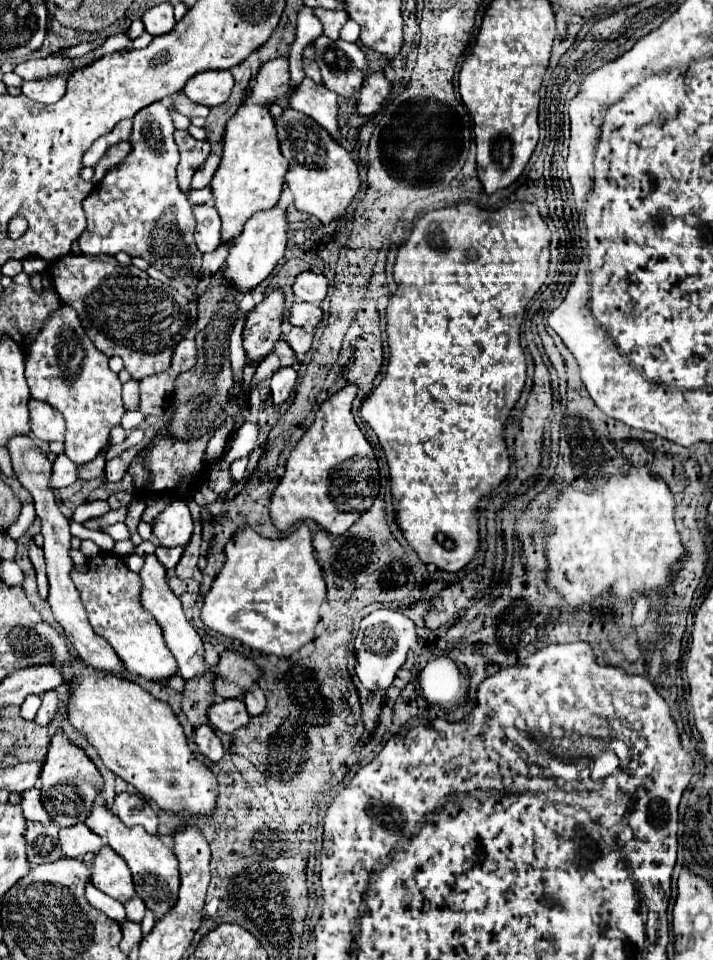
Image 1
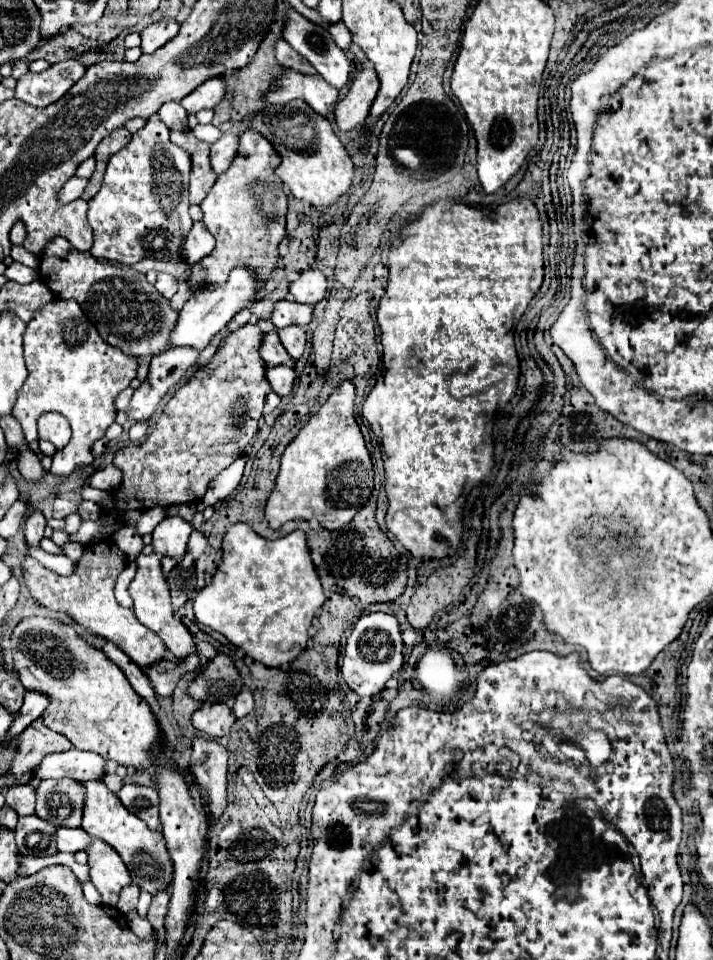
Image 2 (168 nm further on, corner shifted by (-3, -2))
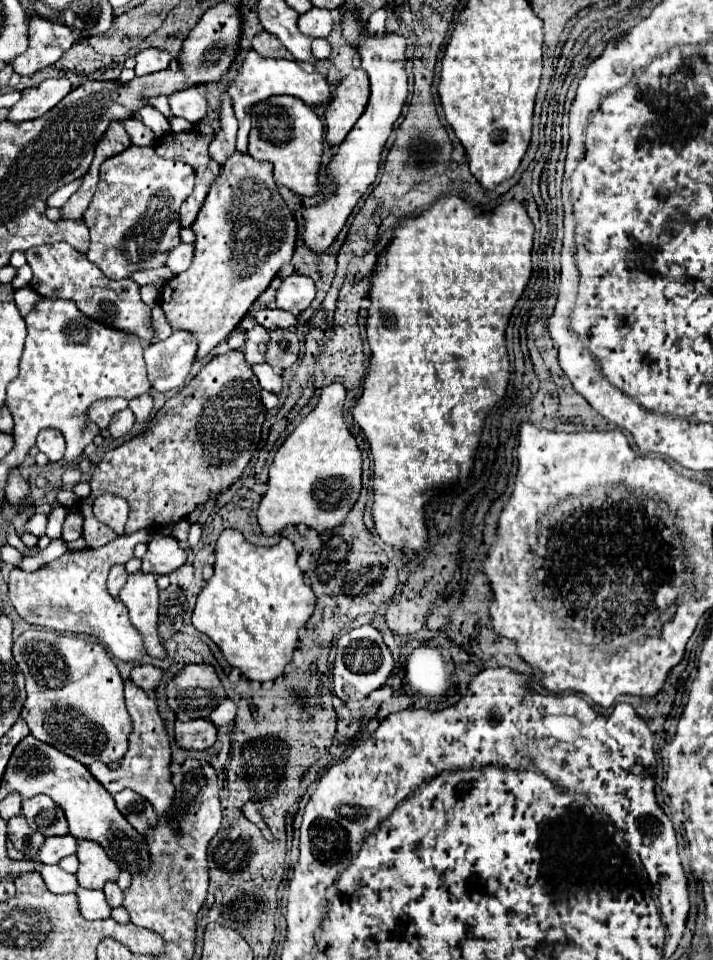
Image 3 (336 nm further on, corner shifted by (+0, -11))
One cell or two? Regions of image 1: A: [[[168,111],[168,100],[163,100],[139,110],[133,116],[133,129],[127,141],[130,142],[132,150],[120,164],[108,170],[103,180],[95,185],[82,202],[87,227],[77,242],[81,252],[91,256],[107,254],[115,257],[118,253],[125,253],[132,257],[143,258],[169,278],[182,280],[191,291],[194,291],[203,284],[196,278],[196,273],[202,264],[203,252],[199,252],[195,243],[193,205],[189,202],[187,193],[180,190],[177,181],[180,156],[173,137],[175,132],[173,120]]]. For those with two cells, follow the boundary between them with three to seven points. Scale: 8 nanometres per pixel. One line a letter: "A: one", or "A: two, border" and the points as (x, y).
A: one

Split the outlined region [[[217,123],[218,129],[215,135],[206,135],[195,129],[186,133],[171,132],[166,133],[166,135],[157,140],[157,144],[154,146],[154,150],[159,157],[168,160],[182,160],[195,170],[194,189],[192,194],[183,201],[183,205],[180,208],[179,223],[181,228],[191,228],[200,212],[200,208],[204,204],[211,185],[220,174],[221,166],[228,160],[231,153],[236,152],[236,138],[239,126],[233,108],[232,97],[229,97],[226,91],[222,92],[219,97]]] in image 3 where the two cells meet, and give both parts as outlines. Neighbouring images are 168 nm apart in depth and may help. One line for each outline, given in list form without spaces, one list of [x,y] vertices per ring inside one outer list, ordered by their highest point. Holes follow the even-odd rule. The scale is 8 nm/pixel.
[[[222,92],[219,97],[218,129],[209,145],[209,154],[212,160],[222,166],[230,154],[236,152],[236,138],[239,129],[238,121],[233,108],[232,97],[228,92]]]
[[[192,130],[186,133],[166,133],[162,138],[157,140],[154,150],[159,157],[168,160],[182,160],[188,163],[195,170],[195,184],[192,194],[189,195],[183,205],[181,205],[179,213],[179,223],[181,228],[191,228],[196,216],[200,212],[200,208],[204,204],[204,200],[210,191],[211,185],[220,174],[220,164],[212,160],[209,154],[209,145],[213,140],[213,135],[206,135],[200,131]]]

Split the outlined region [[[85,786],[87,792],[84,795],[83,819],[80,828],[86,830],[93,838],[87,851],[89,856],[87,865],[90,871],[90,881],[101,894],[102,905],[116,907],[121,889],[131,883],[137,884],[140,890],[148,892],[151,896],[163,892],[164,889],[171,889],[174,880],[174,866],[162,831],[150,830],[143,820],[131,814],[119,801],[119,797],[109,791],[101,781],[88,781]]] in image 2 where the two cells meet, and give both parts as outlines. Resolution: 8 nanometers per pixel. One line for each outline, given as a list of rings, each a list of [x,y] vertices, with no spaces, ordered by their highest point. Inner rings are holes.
[[[88,781],[85,786],[87,792],[84,795],[83,819],[80,828],[86,830],[92,838],[103,840],[117,851],[127,866],[132,883],[137,884],[140,890],[154,896],[164,889],[171,889],[174,866],[162,831],[150,830],[143,820],[131,814],[119,801],[119,797],[109,791],[101,781]]]
[[[98,838],[92,839],[87,852],[90,881],[101,894],[102,905],[116,907],[121,889],[132,883],[127,866],[113,847]]]

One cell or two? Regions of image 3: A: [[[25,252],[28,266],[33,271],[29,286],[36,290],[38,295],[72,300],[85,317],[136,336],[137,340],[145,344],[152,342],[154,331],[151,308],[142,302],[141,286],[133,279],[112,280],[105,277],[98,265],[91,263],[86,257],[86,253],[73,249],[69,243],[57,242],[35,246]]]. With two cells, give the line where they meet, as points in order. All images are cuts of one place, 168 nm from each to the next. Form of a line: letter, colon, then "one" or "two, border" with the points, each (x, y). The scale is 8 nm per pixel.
A: one

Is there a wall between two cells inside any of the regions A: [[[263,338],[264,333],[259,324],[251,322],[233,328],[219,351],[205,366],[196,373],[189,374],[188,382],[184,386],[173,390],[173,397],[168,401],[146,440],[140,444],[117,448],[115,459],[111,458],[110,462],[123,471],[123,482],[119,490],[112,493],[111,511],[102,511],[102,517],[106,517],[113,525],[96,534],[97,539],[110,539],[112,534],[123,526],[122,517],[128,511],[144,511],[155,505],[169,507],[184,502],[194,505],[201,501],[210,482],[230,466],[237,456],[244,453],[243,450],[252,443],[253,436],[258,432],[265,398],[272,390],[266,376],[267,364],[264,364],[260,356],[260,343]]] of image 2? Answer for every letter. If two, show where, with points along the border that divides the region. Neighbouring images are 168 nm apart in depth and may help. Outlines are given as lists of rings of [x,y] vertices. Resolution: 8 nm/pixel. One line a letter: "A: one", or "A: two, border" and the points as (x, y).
A: one

